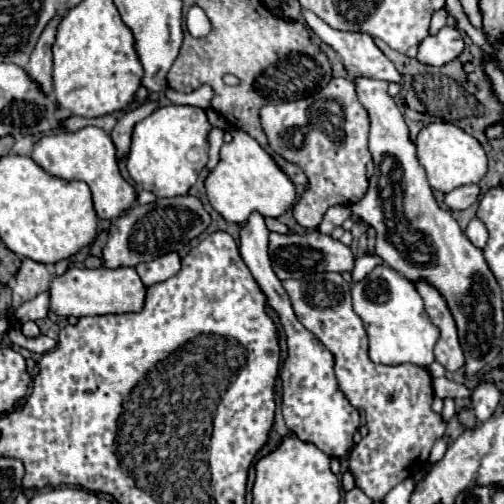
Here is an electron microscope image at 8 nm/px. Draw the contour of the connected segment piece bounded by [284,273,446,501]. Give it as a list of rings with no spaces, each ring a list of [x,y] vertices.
[[[316,273],[310,279],[288,279],[284,281],[284,289],[290,295],[294,313],[298,321],[312,331],[324,347],[334,355],[334,373],[338,379],[338,387],[342,395],[356,407],[364,409],[366,413],[366,427],[368,435],[362,437],[362,441],[352,449],[348,461],[350,461],[350,473],[354,475],[354,483],[360,491],[364,491],[370,499],[378,501],[384,499],[384,495],[396,487],[400,481],[412,477],[422,469],[426,463],[430,449],[438,439],[444,437],[446,433],[446,421],[440,413],[432,411],[432,401],[434,401],[434,387],[432,387],[432,377],[426,367],[412,365],[412,363],[402,363],[402,365],[376,365],[368,357],[368,339],[366,331],[362,327],[360,317],[352,309],[352,295],[350,287],[344,283],[342,275],[338,273]]]

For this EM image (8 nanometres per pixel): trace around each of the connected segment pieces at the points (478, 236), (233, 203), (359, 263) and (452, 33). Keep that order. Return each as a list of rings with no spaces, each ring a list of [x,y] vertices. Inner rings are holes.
[[[472,219],[466,227],[466,237],[474,243],[474,245],[480,245],[484,247],[486,245],[486,239],[488,239],[488,231],[484,227],[484,223],[480,219]]]
[[[232,129],[232,141],[224,143],[220,149],[220,163],[206,177],[206,195],[210,205],[228,221],[244,227],[254,211],[262,217],[278,219],[286,215],[296,203],[296,187],[288,173],[284,173],[274,157],[270,157],[256,139],[240,129]]]
[[[368,251],[366,255],[362,255],[362,257],[356,259],[356,265],[354,265],[354,271],[352,271],[352,279],[354,281],[362,281],[380,263],[384,263],[384,261],[376,253],[370,253]]]
[[[444,27],[434,37],[426,37],[420,43],[418,59],[428,65],[444,65],[452,61],[452,57],[458,57],[464,49],[462,35],[454,27]]]

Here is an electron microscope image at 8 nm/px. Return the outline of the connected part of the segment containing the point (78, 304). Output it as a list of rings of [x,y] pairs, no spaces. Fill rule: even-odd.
[[[70,267],[62,277],[52,279],[50,283],[50,309],[58,315],[108,315],[108,313],[140,313],[146,303],[146,287],[140,281],[136,269],[120,267],[120,269],[86,269],[86,267]]]

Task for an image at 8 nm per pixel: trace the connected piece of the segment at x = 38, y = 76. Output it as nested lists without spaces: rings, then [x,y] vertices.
[[[56,15],[44,29],[44,33],[38,39],[36,49],[32,51],[30,57],[30,71],[28,75],[34,81],[40,81],[40,87],[44,89],[44,93],[52,95],[52,41],[56,39],[56,29],[58,29],[58,21],[62,17]]]

